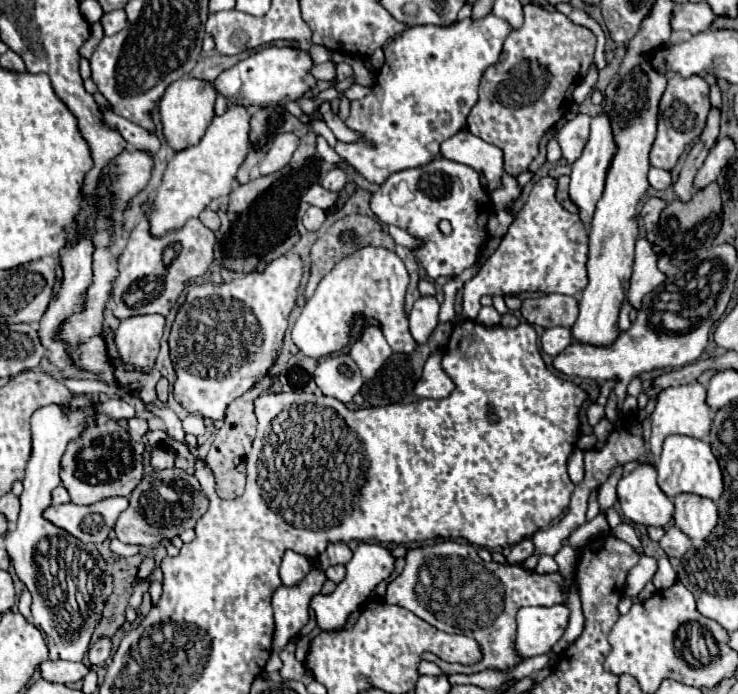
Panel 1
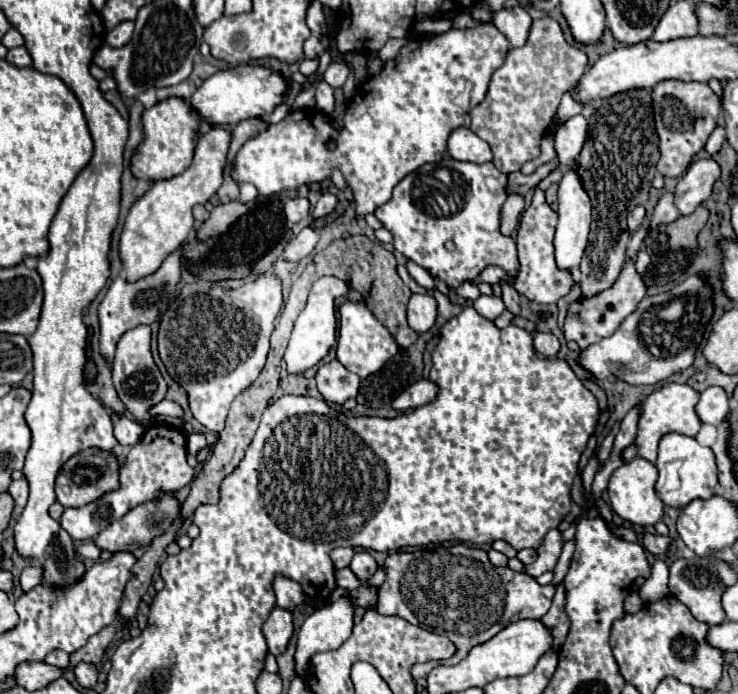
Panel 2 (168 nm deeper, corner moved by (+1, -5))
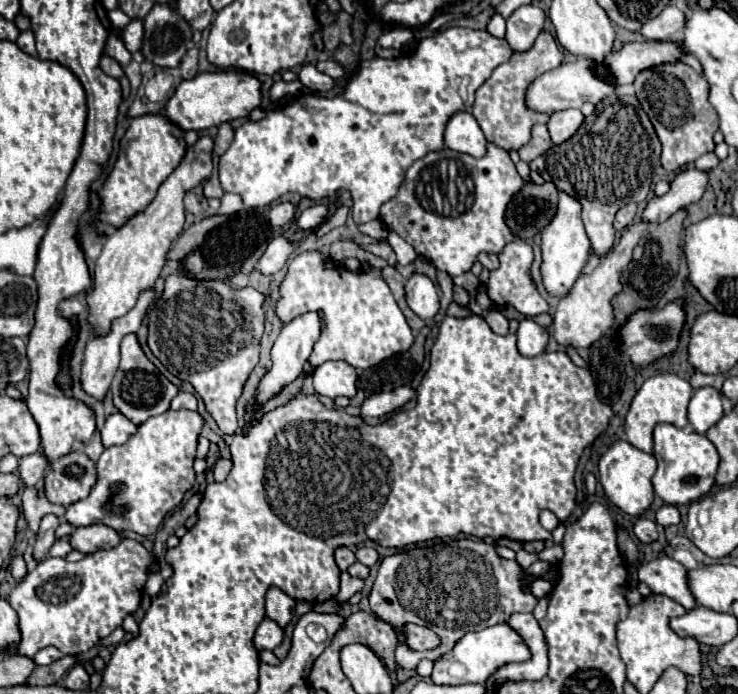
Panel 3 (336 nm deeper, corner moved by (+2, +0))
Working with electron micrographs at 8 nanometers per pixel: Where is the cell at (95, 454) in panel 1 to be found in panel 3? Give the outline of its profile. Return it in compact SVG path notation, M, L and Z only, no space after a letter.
M69 452L49 466L45 472L45 496L53 504L69 506L87 498L95 486L95 462L81 452Z

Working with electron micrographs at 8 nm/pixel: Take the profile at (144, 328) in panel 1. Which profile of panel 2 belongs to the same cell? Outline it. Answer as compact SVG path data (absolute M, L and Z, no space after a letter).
M140 325L136 329L130 329L118 341L116 357L112 361L112 381L114 381L116 393L118 393L120 401L124 403L126 411L130 411L140 425L156 423L158 417L150 413L150 407L160 403L166 397L168 385L162 379L158 367L154 365L154 359L152 359L152 353L150 353L150 327Z

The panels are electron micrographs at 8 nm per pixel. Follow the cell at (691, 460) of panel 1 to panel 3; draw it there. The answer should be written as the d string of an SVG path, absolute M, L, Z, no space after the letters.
M657 424L655 432L655 460L657 472L653 476L653 488L665 504L687 504L705 496L715 484L715 472L719 466L719 454L707 436L693 430L681 430L673 424Z

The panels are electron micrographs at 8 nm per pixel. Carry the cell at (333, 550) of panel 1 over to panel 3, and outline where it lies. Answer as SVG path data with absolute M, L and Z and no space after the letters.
M347 546L337 548L337 550L335 550L335 562L337 562L337 566L339 566L341 570L347 570L347 568L355 562L355 554L353 554L353 550L347 548Z

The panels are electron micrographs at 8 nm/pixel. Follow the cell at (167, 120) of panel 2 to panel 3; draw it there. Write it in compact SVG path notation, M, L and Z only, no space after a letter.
M143 114L131 120L121 144L117 162L101 188L101 212L99 220L109 226L121 226L155 198L157 188L169 178L169 174L179 166L187 150L185 132L167 120L163 114Z

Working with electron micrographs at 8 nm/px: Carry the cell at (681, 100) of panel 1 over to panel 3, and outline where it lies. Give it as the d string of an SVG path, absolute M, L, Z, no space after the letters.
M677 62L643 70L635 78L635 90L637 90L637 100L649 114L655 132L661 140L663 146L661 164L667 172L677 172L693 164L701 154L713 152L715 148L713 134L719 128L719 116L707 100L709 96L707 80L699 76L691 66Z

